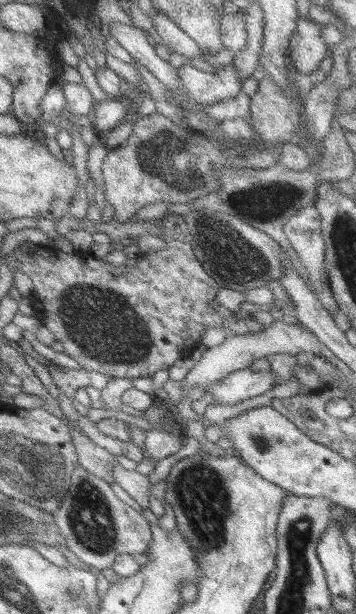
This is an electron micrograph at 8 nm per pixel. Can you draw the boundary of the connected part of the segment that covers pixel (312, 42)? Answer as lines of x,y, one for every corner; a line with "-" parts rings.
299,18
289,40
289,59
297,74
309,75
326,60
327,46
322,26
309,18

